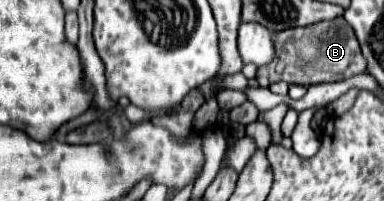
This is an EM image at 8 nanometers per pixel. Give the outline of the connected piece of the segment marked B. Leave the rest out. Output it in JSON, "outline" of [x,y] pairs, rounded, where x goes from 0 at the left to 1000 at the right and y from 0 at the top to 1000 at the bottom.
{"outline":[[[898,90],[841,100],[799,139],[753,139],[716,179],[716,299],[701,328],[669,348],[674,428],[695,428],[727,398],[747,418],[815,428],[831,408],[878,408],[951,358],[951,289],[935,209]]]}

